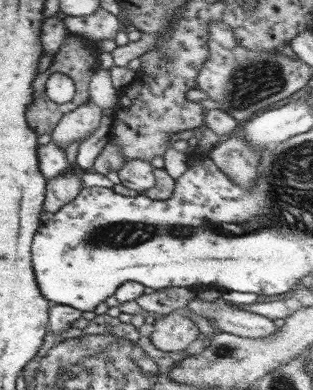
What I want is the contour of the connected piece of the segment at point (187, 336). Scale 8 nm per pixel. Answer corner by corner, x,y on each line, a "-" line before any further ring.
179,311
170,312
152,324
149,340
162,352
182,352
198,337
198,328

